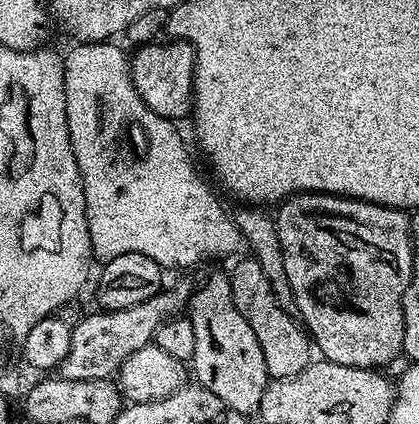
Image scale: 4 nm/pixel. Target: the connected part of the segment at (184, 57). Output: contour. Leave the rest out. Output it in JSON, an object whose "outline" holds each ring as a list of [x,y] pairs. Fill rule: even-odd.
{"outline":[[[187,39],[181,40],[179,43],[168,43],[172,45],[160,45],[161,43],[149,43],[139,46],[130,57],[130,72],[132,74],[132,82],[138,91],[138,95],[142,99],[142,103],[146,103],[146,107],[150,107],[150,111],[156,112],[166,119],[179,122],[179,117],[187,118],[192,112],[192,73],[196,70],[196,52]]]}

